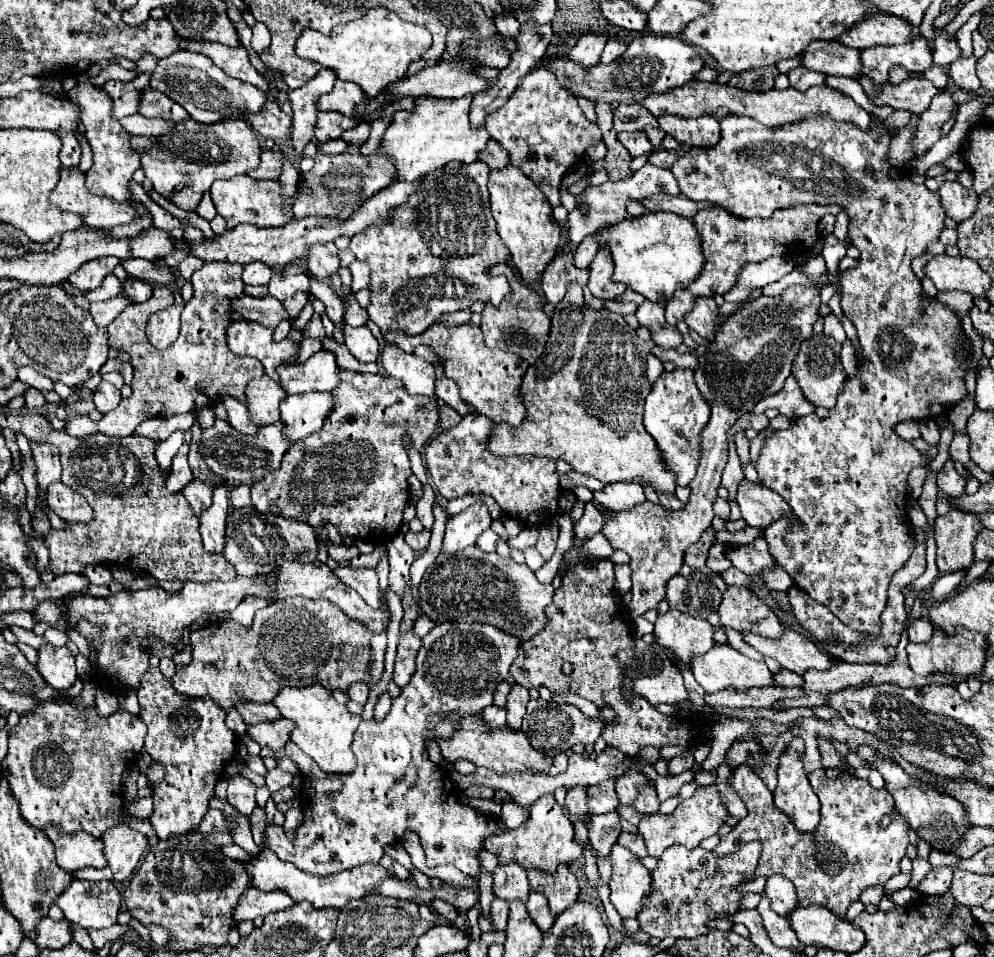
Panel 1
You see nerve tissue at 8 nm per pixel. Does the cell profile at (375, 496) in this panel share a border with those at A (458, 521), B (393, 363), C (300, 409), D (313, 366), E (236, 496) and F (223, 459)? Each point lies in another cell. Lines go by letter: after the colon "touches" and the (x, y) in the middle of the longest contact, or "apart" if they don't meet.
A: apart
B: touches (407, 390)
C: touches (323, 422)
D: touches (338, 381)
E: touches (250, 497)
F: touches (276, 469)

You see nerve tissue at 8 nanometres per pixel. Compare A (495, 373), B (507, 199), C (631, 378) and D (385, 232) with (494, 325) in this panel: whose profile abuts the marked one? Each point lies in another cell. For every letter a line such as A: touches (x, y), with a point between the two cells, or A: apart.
A: touches (501, 349)
B: touches (523, 280)
C: touches (545, 343)
D: touches (499, 275)

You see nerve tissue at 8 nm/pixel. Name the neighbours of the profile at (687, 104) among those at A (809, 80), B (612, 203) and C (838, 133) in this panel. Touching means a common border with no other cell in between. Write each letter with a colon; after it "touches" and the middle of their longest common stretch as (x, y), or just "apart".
A: touches (806, 90)
B: apart
C: touches (796, 122)

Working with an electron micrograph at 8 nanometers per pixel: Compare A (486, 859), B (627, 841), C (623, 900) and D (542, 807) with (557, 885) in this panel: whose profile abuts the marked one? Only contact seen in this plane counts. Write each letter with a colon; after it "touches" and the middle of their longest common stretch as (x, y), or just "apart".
A: apart
B: apart
C: apart
D: touches (546, 871)

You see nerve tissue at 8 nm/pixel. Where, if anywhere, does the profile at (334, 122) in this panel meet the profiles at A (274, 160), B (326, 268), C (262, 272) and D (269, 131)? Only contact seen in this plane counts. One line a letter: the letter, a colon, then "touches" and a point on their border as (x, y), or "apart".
A: apart
B: apart
C: apart
D: apart

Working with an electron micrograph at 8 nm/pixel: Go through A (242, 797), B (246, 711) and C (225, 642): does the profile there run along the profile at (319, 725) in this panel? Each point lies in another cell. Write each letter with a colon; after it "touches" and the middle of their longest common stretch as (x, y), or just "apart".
A: apart
B: touches (276, 708)
C: touches (301, 686)

